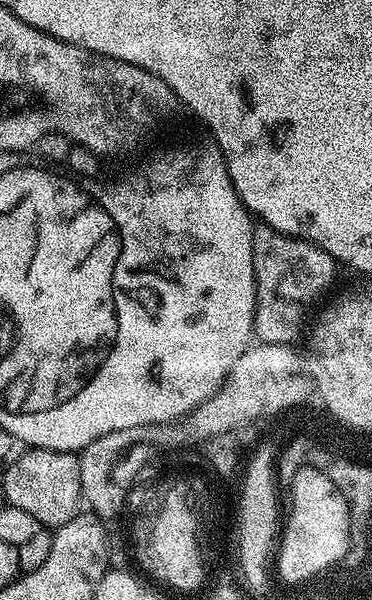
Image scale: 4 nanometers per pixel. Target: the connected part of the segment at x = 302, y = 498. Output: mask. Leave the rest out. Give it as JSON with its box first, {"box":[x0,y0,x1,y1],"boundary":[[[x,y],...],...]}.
{"box":[277,466,349,583],"boundary":[[[299,466],[287,486],[289,492],[289,527],[280,535],[281,551],[277,554],[277,570],[282,583],[288,579],[301,579],[313,575],[314,570],[333,562],[345,550],[345,517],[349,503],[339,493],[323,471],[313,466]]]}

